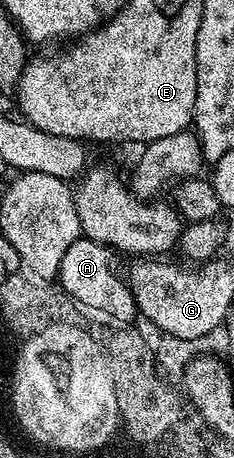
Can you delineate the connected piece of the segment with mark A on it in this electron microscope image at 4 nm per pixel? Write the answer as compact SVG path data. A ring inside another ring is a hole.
M84 236L77 238L63 255L63 264L57 273L59 285L84 309L97 308L116 320L132 323L138 317L135 296L128 281L122 275L121 278L117 275L113 257L115 254L110 247Z

